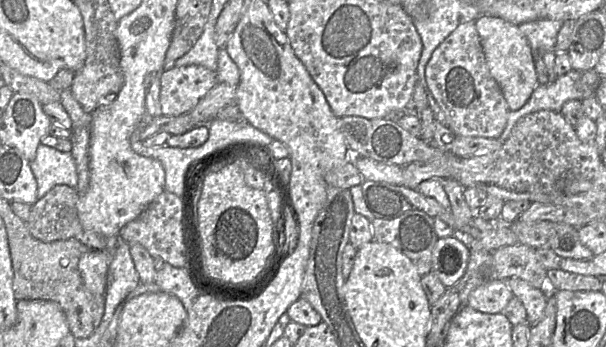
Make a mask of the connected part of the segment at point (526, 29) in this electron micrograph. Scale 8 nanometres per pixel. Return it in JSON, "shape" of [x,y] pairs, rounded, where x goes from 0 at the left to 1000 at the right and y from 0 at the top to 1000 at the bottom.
{"shape":[[[908,55],[873,61],[855,72],[858,89],[871,115],[881,176],[891,156],[914,147],[919,98],[927,72],[927,61]]]}

